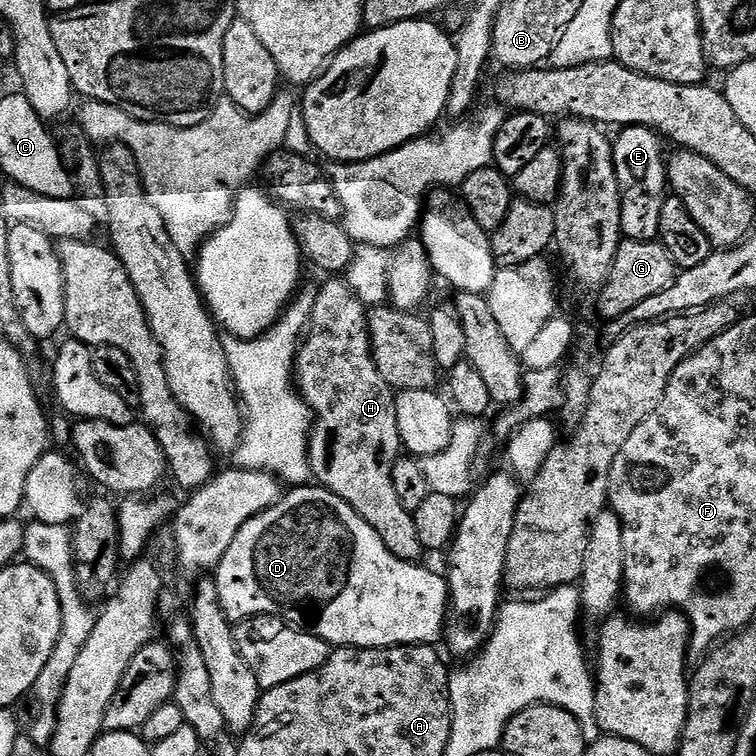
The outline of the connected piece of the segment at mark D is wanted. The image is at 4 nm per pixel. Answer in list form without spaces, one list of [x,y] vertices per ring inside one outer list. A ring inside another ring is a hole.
[[[296,486],[285,491],[275,506],[250,518],[250,522],[246,522],[246,526],[242,526],[242,530],[238,530],[234,542],[230,542],[230,550],[226,550],[225,556],[214,571],[214,579],[218,586],[218,598],[222,602],[222,610],[233,622],[247,620],[249,616],[278,616],[291,624],[293,628],[301,628],[303,632],[309,632],[322,638],[333,649],[395,648],[401,644],[436,646],[441,643],[444,626],[448,619],[448,581],[441,573],[439,576],[438,573],[431,572],[422,565],[423,563],[403,560],[390,554],[390,550],[386,550],[386,542],[382,542],[382,538],[378,538],[374,526],[365,522],[349,504],[342,502],[342,498],[338,498],[327,488]]]

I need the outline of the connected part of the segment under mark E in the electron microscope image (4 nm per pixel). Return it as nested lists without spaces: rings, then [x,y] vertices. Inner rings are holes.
[[[626,128],[612,140],[614,170],[620,183],[620,230],[626,240],[656,240],[662,222],[662,202],[669,195],[665,141],[649,128]]]

